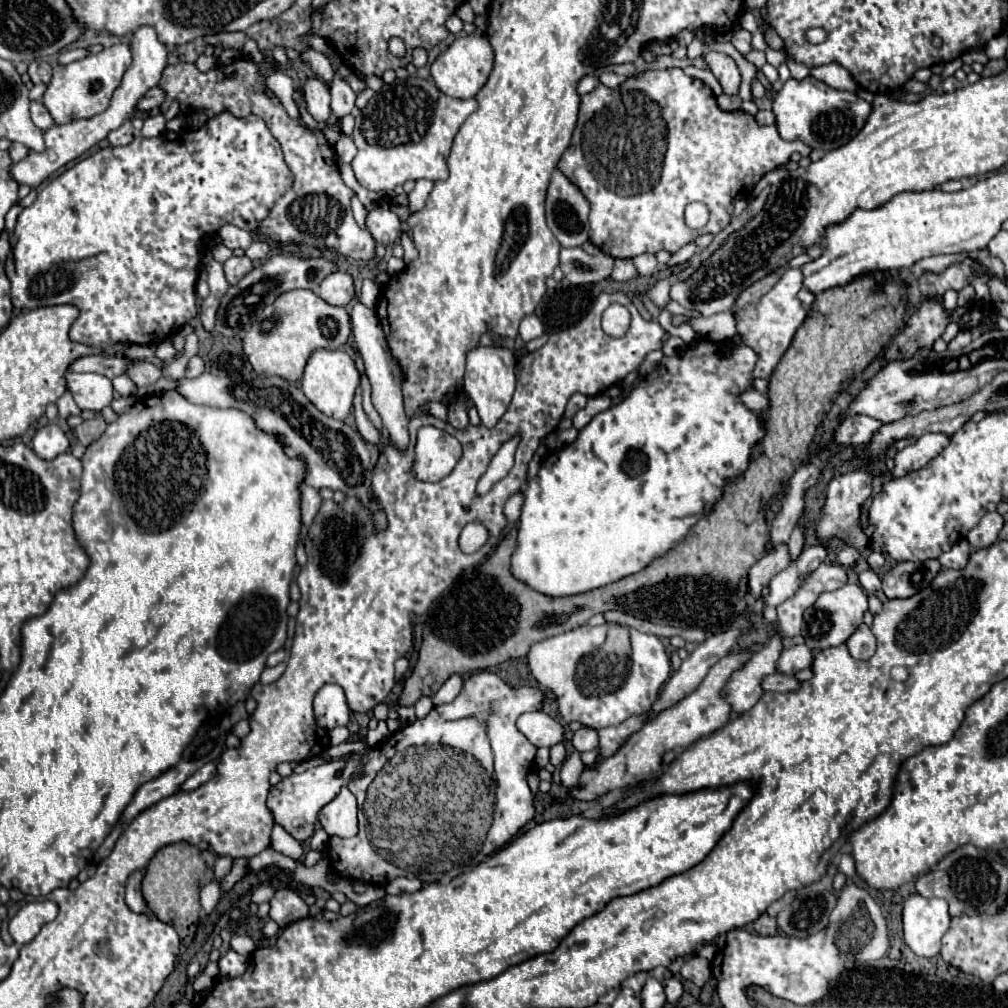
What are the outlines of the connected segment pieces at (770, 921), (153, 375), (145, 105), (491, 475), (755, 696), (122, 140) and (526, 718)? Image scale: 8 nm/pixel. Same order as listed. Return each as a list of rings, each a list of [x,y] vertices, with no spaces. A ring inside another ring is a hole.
[[[761,914],[755,922],[753,922],[753,928],[757,934],[763,934],[763,936],[773,936],[777,934],[777,922],[773,916],[769,914]]]
[[[131,362],[129,370],[125,374],[137,384],[137,386],[149,386],[155,384],[161,378],[161,370],[155,364],[149,362]]]
[[[151,88],[139,102],[137,102],[137,112],[149,112],[151,108],[157,108],[157,106],[161,106],[161,102],[163,102],[163,98],[165,98],[165,92],[161,90],[161,88]]]
[[[511,438],[509,442],[505,442],[499,452],[493,456],[487,472],[481,476],[479,484],[477,484],[477,494],[485,494],[491,490],[493,484],[497,484],[501,478],[507,476],[507,472],[511,470],[513,466],[513,454],[515,454],[515,448],[519,444],[519,438]]]
[[[781,636],[771,638],[765,648],[761,648],[747,664],[743,664],[743,668],[733,672],[725,692],[735,712],[747,712],[759,702],[761,694],[765,692],[761,688],[761,682],[765,676],[775,672],[775,662],[781,654],[781,646],[783,646]]]
[[[125,120],[119,128],[111,130],[107,134],[107,142],[111,146],[125,146],[125,144],[133,142],[133,124],[131,124],[131,120]]]
[[[545,712],[523,714],[517,720],[517,726],[527,736],[527,740],[533,742],[537,748],[541,746],[551,748],[565,740],[565,728]]]

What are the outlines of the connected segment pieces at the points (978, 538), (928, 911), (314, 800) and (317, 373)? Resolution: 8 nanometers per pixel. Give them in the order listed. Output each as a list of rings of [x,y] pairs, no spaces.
[[[989,512],[967,534],[967,540],[973,548],[987,548],[997,540],[997,534],[999,534],[1001,528],[1003,528],[1003,516],[999,512]]]
[[[911,894],[903,902],[903,938],[905,944],[925,958],[933,958],[941,950],[941,938],[949,930],[949,912],[943,898],[923,898]]]
[[[341,758],[341,760],[331,760],[321,766],[315,766],[311,770],[305,770],[301,774],[291,774],[283,778],[279,784],[271,786],[269,798],[267,798],[267,806],[273,814],[275,824],[283,826],[295,840],[305,842],[313,834],[319,810],[339,794],[343,784],[347,784],[351,778],[359,774],[361,774],[361,762],[353,758]]]
[[[317,350],[309,358],[305,374],[301,378],[301,390],[313,402],[313,406],[317,406],[323,414],[333,416],[337,420],[345,420],[349,416],[357,386],[359,386],[359,372],[355,368],[355,362],[349,354],[341,350]]]

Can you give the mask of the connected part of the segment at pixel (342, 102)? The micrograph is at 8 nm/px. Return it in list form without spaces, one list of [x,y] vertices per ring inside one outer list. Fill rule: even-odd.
[[[339,58],[337,60],[337,66],[339,70],[335,72],[335,78],[329,86],[329,92],[331,92],[331,110],[335,114],[337,120],[341,120],[343,116],[351,114],[351,110],[355,108],[355,92],[349,88],[349,84],[345,82],[345,76],[351,72]]]

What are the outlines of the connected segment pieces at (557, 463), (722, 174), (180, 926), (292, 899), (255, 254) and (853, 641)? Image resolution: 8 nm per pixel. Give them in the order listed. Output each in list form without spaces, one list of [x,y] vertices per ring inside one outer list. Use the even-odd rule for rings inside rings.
[[[699,340],[693,348],[685,350],[681,356],[663,358],[661,366],[657,366],[657,370],[653,374],[643,378],[639,382],[639,386],[621,404],[597,414],[583,430],[579,430],[579,436],[573,444],[569,444],[561,450],[555,450],[553,454],[549,454],[545,458],[537,476],[529,478],[527,488],[523,490],[525,502],[523,502],[521,518],[519,518],[517,548],[511,556],[511,574],[515,578],[521,578],[521,582],[525,582],[529,588],[541,592],[545,596],[573,596],[573,594],[583,594],[583,592],[607,586],[607,584],[617,582],[629,574],[635,574],[635,572],[643,570],[649,562],[653,562],[655,558],[669,552],[689,532],[689,528],[701,518],[701,512],[711,508],[715,504],[715,500],[721,496],[725,480],[741,476],[745,472],[745,468],[749,464],[749,454],[765,432],[761,418],[755,412],[747,410],[739,402],[739,394],[749,390],[749,384],[753,378],[751,372],[755,368],[757,354],[751,348],[747,348],[745,344],[735,344],[731,358],[723,358],[719,354],[721,354],[721,348],[717,344],[713,344],[709,340]]]
[[[669,68],[647,70],[615,90],[599,84],[591,94],[585,94],[581,98],[571,146],[557,166],[591,202],[589,240],[613,258],[635,258],[659,250],[673,254],[697,236],[717,234],[731,222],[735,202],[749,198],[755,184],[767,172],[787,164],[793,152],[809,156],[811,150],[813,148],[803,142],[785,142],[775,124],[761,126],[755,116],[745,110],[721,110],[709,86],[687,76],[681,68]],[[691,202],[703,202],[709,208],[709,222],[701,230],[693,230],[685,224],[683,210]]]
[[[177,842],[161,848],[147,866],[147,874],[143,878],[143,898],[151,908],[151,912],[161,922],[167,922],[177,930],[183,946],[189,946],[195,936],[201,912],[199,892],[211,880],[213,880],[213,868],[207,866],[201,850],[187,842]]]
[[[279,888],[275,896],[269,900],[269,904],[271,904],[269,918],[273,918],[281,928],[301,918],[307,918],[309,914],[309,906],[305,904],[305,900],[295,890],[289,888]]]
[[[255,240],[247,250],[245,256],[251,260],[263,260],[269,254],[269,244],[265,240]]]
[[[861,624],[845,644],[857,660],[869,660],[875,654],[875,636],[867,624]]]

